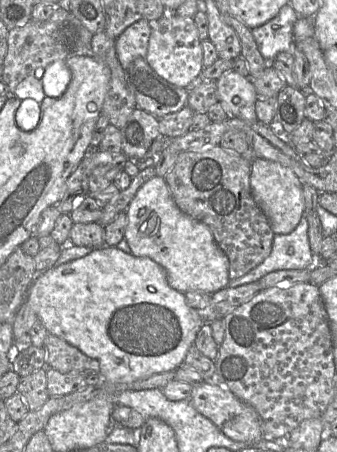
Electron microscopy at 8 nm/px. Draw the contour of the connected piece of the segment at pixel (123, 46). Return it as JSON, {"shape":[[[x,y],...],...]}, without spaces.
{"shape":[[[145,19],[134,22],[115,39],[115,48],[121,66],[126,70],[138,57],[146,58],[149,37],[154,22]]]}

